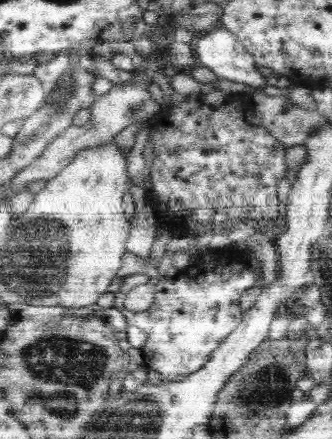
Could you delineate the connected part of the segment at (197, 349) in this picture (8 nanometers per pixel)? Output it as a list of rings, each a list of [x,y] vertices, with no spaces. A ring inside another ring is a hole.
[[[206,251],[199,264],[189,266],[174,278],[163,277],[151,281],[145,274],[133,274],[125,278],[119,292],[107,302],[120,310],[129,325],[139,327],[147,333],[147,341],[141,349],[144,354],[144,368],[157,370],[165,381],[181,380],[184,376],[197,372],[211,356],[211,353],[242,322],[239,297],[249,287],[261,286],[263,276],[251,271],[248,262],[231,260],[223,252],[223,260],[215,265],[215,252]],[[155,282],[155,302],[145,312],[131,312],[124,305],[125,296],[131,288]]]

